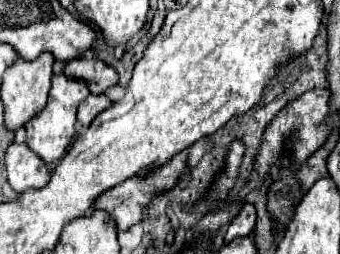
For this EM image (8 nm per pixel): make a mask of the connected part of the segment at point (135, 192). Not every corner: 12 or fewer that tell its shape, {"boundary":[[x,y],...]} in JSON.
{"boundary":[[187,150],[95,200],[119,230],[141,222],[155,194],[173,188]]}

